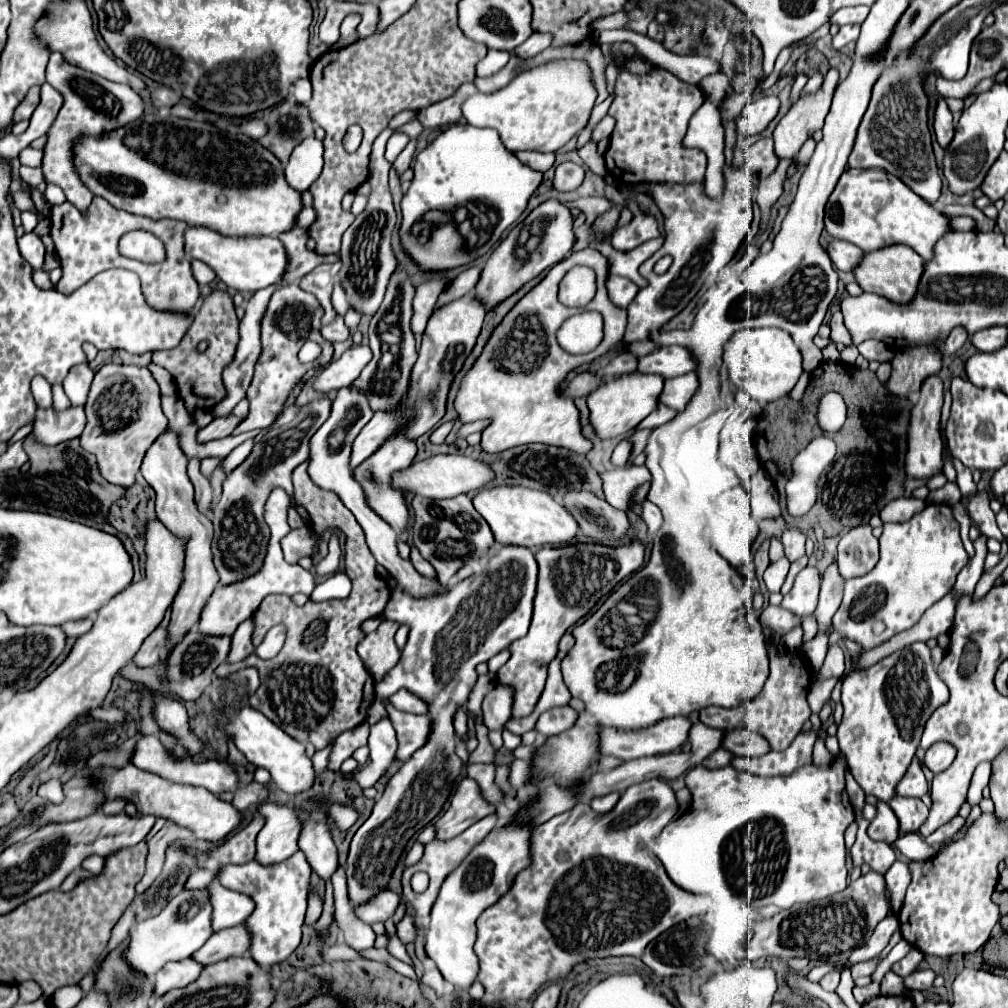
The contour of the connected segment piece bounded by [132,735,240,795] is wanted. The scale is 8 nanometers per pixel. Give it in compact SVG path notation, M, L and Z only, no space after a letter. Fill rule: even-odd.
M144 735L134 751L132 757L132 765L156 773L172 783L184 783L184 785L198 785L204 787L216 795L226 793L226 791L234 791L240 785L240 779L236 779L236 771L232 771L232 767L224 767L224 763L216 763L216 761L206 761L206 763L194 763L190 757L186 759L174 759L158 741L156 735Z

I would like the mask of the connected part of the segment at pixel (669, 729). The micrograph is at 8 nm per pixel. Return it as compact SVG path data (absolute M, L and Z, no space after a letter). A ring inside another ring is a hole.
M668 717L642 731L620 731L612 727L600 727L598 747L600 747L600 755L614 755L622 761L632 761L648 755L666 755L682 747L682 743L688 739L688 729L690 729L688 717Z

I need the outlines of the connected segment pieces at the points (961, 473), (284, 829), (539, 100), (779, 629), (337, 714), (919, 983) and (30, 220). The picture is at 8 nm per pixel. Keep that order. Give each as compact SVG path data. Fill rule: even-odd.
M944 449L943 458L950 459L952 465L954 465L954 469L958 471L958 487L960 487L962 495L966 497L966 495L976 493L976 483L974 483L974 479L972 479L972 471L966 469L958 459L954 459L954 457L948 453L948 449Z
M262 803L258 813L264 815L266 825L256 839L256 859L262 865L280 863L298 851L300 821L292 815L292 807L286 803Z
M554 59L544 65L538 65L534 69L522 71L518 77L514 77L504 89L496 93L476 93L468 97L462 105L464 119L474 127L492 127L500 133L502 143L508 151L518 149L532 149L532 151L558 151L564 147L572 137L578 135L588 123L588 117L594 109L594 101L598 97L598 91L592 81L592 71L586 61L582 59Z
M768 605L766 609L762 609L760 623L762 623L764 627L776 631L778 635L784 635L784 633L788 633L792 627L800 625L800 619L798 619L796 615L792 615L790 611L784 611L782 607Z
M308 461L298 465L292 473L294 497L310 497L310 517L312 527L320 535L324 529L340 529L346 533L346 575L352 581L352 593L348 599L330 599L330 601L308 601L302 607L296 607L286 595L268 595L262 599L260 607L252 615L254 633L252 643L258 647L274 625L286 627L286 641L282 651L274 659L260 659L258 655L250 655L244 663L238 665L220 665L216 669L218 675L230 675L234 671L256 667L262 679L260 689L250 697L250 707L264 713L272 723L284 729L296 741L310 741L316 749L324 749L330 739L340 733L358 727L366 719L366 711L374 701L374 679L370 671L364 667L362 659L356 653L358 641L362 641L364 633L360 631L360 623L378 617L384 611L384 605L390 597L390 587L384 579L380 579L374 571L376 559L372 559L372 551L368 551L368 543L364 543L364 531L356 523L356 517L348 507L340 503L338 495L332 491L324 491L316 487L308 479ZM286 669L292 671L286 673ZM268 677L270 677L270 697L268 697ZM306 681L306 689L312 691L312 709L308 709L308 699L302 693L296 693L300 683Z
M922 969L922 971L914 971L912 975L904 977L904 983L908 989L920 989L920 991L926 991L934 985L934 971L932 969Z
M36 209L34 211L24 211L22 213L22 227L24 231L34 231L34 227L44 219L44 215L40 215Z

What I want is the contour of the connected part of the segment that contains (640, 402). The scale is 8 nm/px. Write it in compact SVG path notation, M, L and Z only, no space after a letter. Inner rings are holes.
M630 373L610 383L602 385L600 389L588 395L588 409L590 409L590 425L594 427L600 439L614 439L620 435L628 435L638 427L638 423L648 417L656 405L662 391L664 379L660 375L644 375L644 373Z

